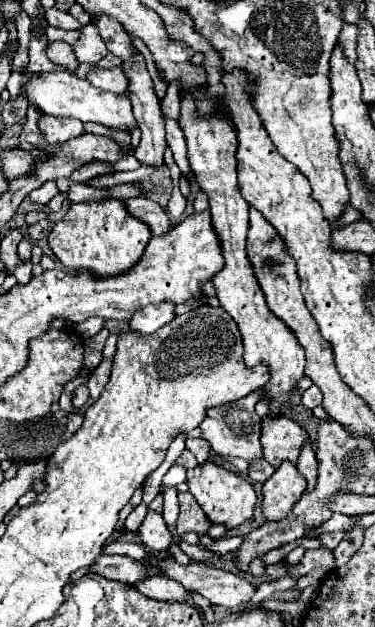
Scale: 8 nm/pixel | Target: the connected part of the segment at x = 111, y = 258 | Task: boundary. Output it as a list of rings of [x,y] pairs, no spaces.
[[[120,199],[92,201],[92,203],[72,203],[62,221],[58,221],[50,235],[48,245],[60,263],[68,269],[90,269],[94,275],[110,277],[114,273],[124,273],[130,265],[138,263],[152,233],[146,223],[132,217]]]

